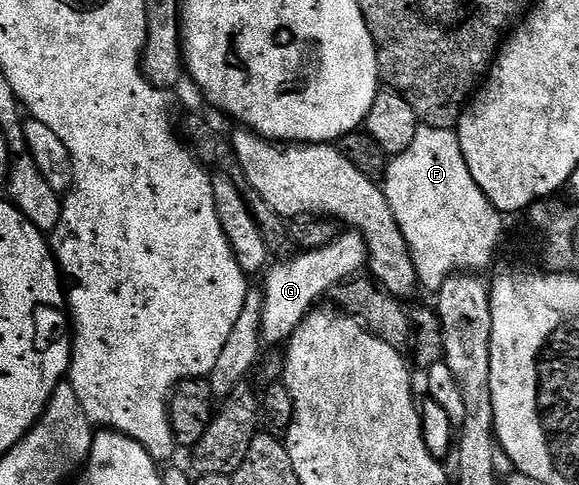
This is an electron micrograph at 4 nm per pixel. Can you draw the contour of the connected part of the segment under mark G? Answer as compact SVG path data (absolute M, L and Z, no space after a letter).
M351 230L345 231L334 242L318 250L301 251L296 255L283 262L273 263L263 277L264 305L260 319L260 339L265 345L280 346L288 341L296 333L296 327L302 323L304 317L329 295L332 288L352 280L360 272L359 268L363 269L368 262L368 248L364 245L364 240Z

